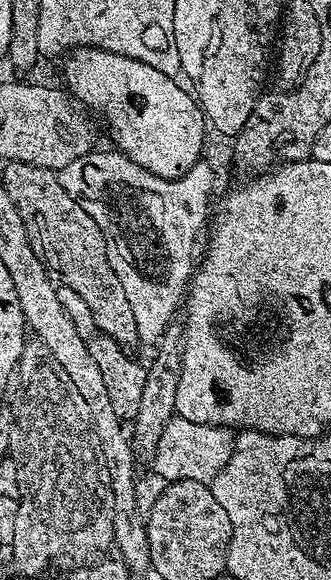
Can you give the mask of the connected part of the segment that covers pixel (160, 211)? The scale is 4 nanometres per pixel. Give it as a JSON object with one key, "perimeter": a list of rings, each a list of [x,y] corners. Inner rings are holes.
{"perimeter":[[[93,150],[92,160],[84,156],[74,158],[74,162],[59,169],[58,175],[66,194],[76,192],[76,196],[96,196],[104,184],[112,184],[112,180],[128,180],[128,184],[132,184],[132,188],[140,188],[140,196],[148,200],[148,208],[152,208],[152,220],[156,220],[156,228],[160,228],[160,236],[164,236],[164,248],[168,248],[168,260],[172,260],[172,288],[144,288],[144,280],[140,280],[140,276],[136,276],[128,264],[116,264],[112,269],[118,274],[118,282],[122,282],[122,290],[126,290],[126,299],[136,317],[148,316],[146,336],[152,342],[159,341],[173,323],[172,315],[179,304],[181,307],[185,297],[187,282],[194,270],[192,251],[196,248],[196,239],[200,236],[204,219],[205,224],[209,219],[208,199],[212,196],[212,184],[215,185],[218,179],[203,162],[195,164],[185,176],[178,177],[180,184],[184,184],[184,212],[176,212],[176,208],[180,208],[180,200],[176,200],[176,181],[151,176],[145,168],[139,168],[133,160],[127,160],[115,150]],[[184,220],[188,220],[188,224],[184,224]]]}

